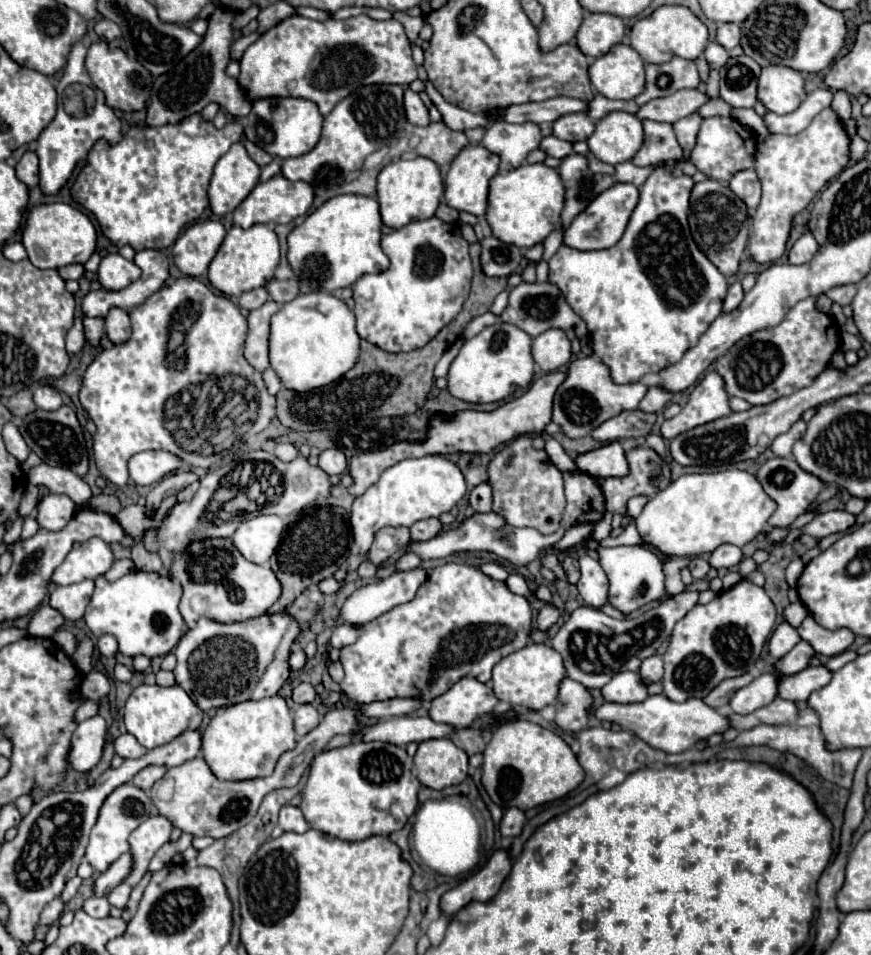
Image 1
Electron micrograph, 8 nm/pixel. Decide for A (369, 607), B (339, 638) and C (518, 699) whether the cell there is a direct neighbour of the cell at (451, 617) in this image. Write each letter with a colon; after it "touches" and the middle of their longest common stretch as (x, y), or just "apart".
A: touches (399, 604)
B: touches (355, 640)
C: touches (505, 657)

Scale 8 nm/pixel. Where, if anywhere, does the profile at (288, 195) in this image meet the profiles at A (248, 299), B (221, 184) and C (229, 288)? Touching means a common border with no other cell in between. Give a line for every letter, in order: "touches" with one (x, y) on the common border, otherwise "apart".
A: apart
B: touches (244, 197)
C: touches (252, 225)

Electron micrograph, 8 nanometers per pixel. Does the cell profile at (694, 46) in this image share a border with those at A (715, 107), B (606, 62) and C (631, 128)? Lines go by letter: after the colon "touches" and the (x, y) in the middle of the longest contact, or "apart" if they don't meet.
A: apart
B: touches (636, 51)
C: apart

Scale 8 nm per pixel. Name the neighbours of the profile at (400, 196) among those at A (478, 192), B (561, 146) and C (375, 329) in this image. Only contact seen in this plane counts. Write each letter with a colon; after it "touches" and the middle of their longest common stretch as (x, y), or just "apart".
A: touches (443, 186)
B: apart
C: touches (414, 221)

